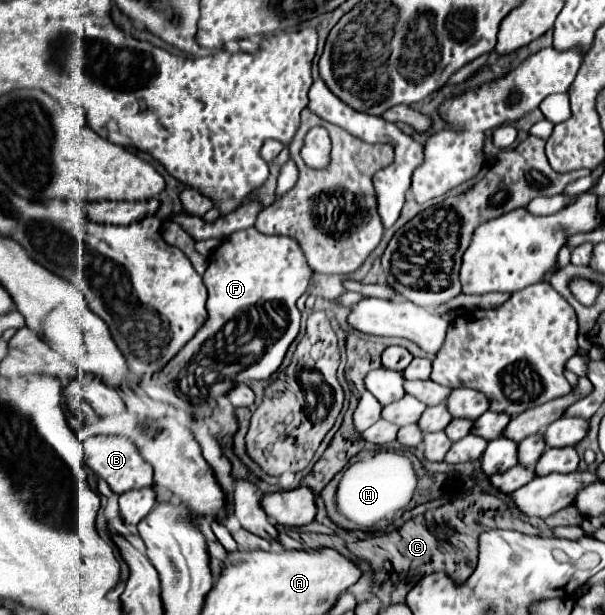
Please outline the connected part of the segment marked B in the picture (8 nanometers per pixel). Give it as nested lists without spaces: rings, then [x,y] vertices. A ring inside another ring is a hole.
[[[95,435],[85,439],[83,447],[85,447],[87,467],[91,467],[101,479],[105,479],[115,493],[125,493],[129,489],[143,489],[153,485],[153,467],[141,457],[137,445],[133,445],[129,437]]]

